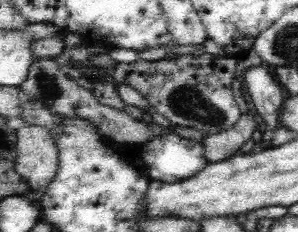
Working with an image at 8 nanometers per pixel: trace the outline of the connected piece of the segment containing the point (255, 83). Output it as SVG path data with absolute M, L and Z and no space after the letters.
M259 65L256 67L245 67L249 68L244 72L243 80L245 81L245 86L248 89L249 96L253 100L253 105L255 109L263 117L267 127L269 129L275 129L280 123L280 114L282 106L282 86L279 84L277 77L272 72L272 68L266 65Z

